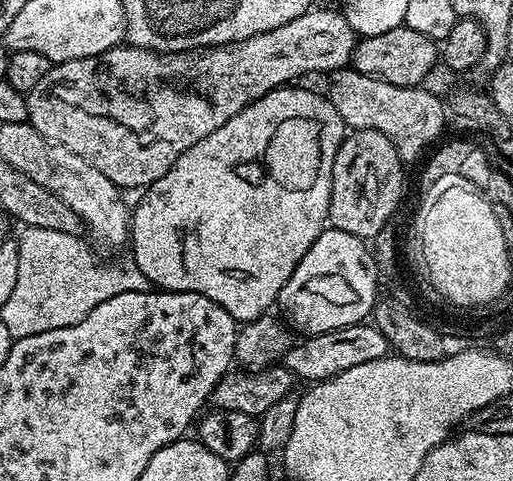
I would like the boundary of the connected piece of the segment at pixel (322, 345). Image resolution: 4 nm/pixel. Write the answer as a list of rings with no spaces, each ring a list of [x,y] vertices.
[[[360,323],[350,325],[349,327],[341,327],[337,331],[325,331],[324,333],[316,333],[303,339],[303,342],[292,344],[290,351],[283,356],[281,364],[287,368],[300,382],[318,383],[328,381],[330,377],[341,375],[345,371],[349,371],[349,367],[361,367],[361,363],[373,363],[377,359],[388,356],[389,346],[385,335],[375,323]]]

